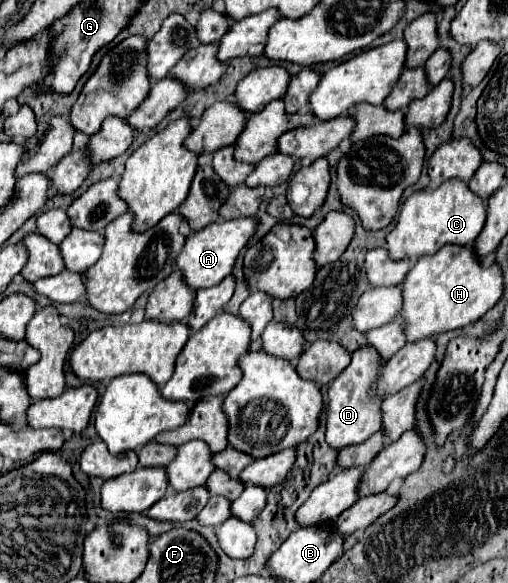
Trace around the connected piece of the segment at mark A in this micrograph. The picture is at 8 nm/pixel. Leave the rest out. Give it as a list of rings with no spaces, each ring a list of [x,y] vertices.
[[[217,219],[215,223],[193,231],[187,241],[183,251],[177,257],[177,269],[181,271],[181,279],[191,287],[191,289],[205,289],[205,287],[213,287],[217,285],[221,279],[225,279],[235,265],[235,259],[239,255],[239,251],[247,245],[249,237],[255,233],[257,227],[257,219]]]

